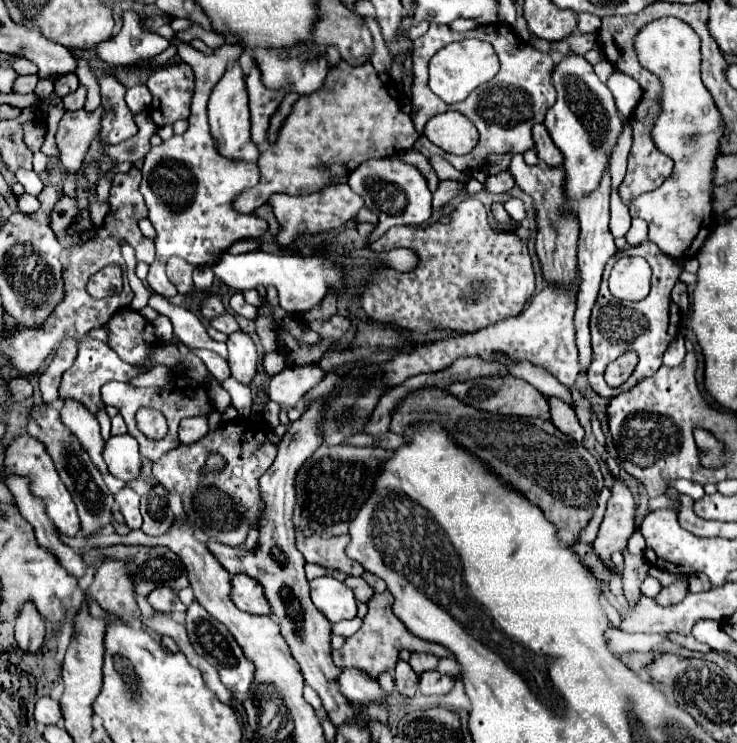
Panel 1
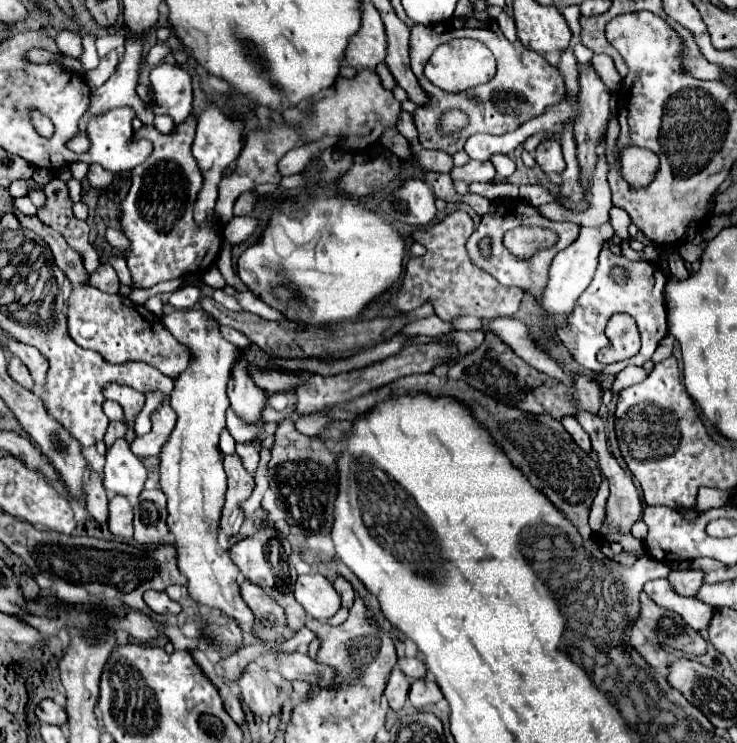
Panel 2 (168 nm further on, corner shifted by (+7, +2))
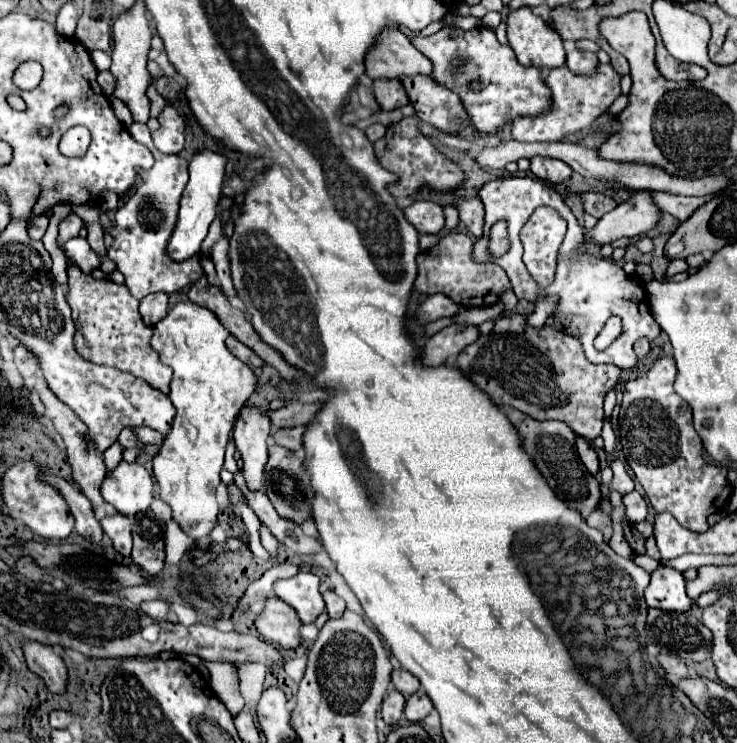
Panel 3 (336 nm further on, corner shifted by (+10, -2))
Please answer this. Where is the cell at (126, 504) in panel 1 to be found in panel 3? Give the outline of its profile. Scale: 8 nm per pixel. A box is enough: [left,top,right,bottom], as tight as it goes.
[102,512,132,556]

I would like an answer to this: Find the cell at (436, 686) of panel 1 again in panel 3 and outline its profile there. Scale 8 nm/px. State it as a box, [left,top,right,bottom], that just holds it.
[404,688,432,724]

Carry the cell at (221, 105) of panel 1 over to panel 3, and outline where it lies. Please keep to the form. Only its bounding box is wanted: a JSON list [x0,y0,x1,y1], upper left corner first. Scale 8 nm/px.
[166,150,226,262]

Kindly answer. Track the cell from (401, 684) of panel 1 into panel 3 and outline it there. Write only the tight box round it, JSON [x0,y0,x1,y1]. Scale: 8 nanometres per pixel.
[380,690,404,726]

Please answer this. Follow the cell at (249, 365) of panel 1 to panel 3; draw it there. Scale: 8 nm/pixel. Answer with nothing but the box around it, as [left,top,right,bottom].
[234,408,268,492]

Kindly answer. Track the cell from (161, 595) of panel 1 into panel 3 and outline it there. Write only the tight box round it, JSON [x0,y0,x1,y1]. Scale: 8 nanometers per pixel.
[140,600,178,622]

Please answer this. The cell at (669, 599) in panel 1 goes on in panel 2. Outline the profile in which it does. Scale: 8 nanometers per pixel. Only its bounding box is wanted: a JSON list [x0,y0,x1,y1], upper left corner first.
[667,570,703,596]

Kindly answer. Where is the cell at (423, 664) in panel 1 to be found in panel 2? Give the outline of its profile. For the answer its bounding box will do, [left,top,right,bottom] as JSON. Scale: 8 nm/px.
[397,658,427,682]

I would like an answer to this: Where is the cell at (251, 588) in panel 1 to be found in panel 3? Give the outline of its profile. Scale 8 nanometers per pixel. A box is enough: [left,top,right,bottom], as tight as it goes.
[256,598,302,648]

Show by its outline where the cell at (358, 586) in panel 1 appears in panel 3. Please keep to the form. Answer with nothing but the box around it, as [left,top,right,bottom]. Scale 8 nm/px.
[324,590,346,618]

